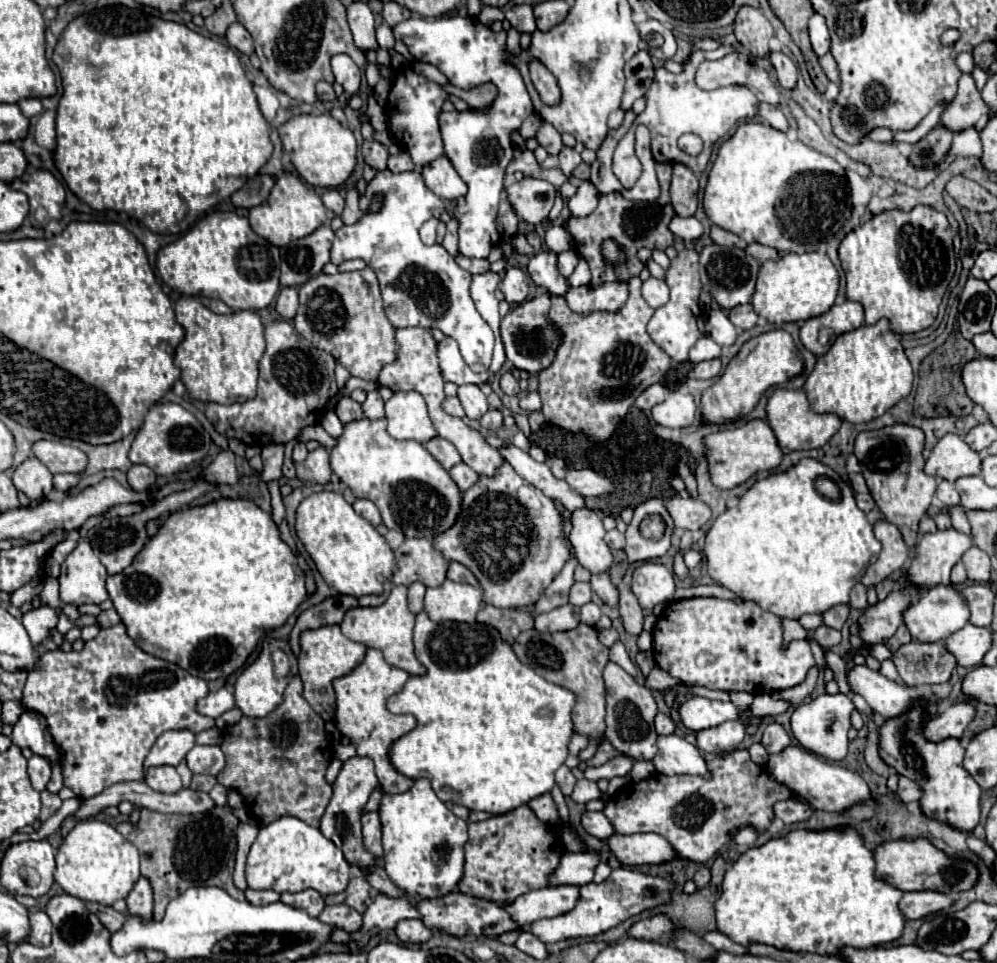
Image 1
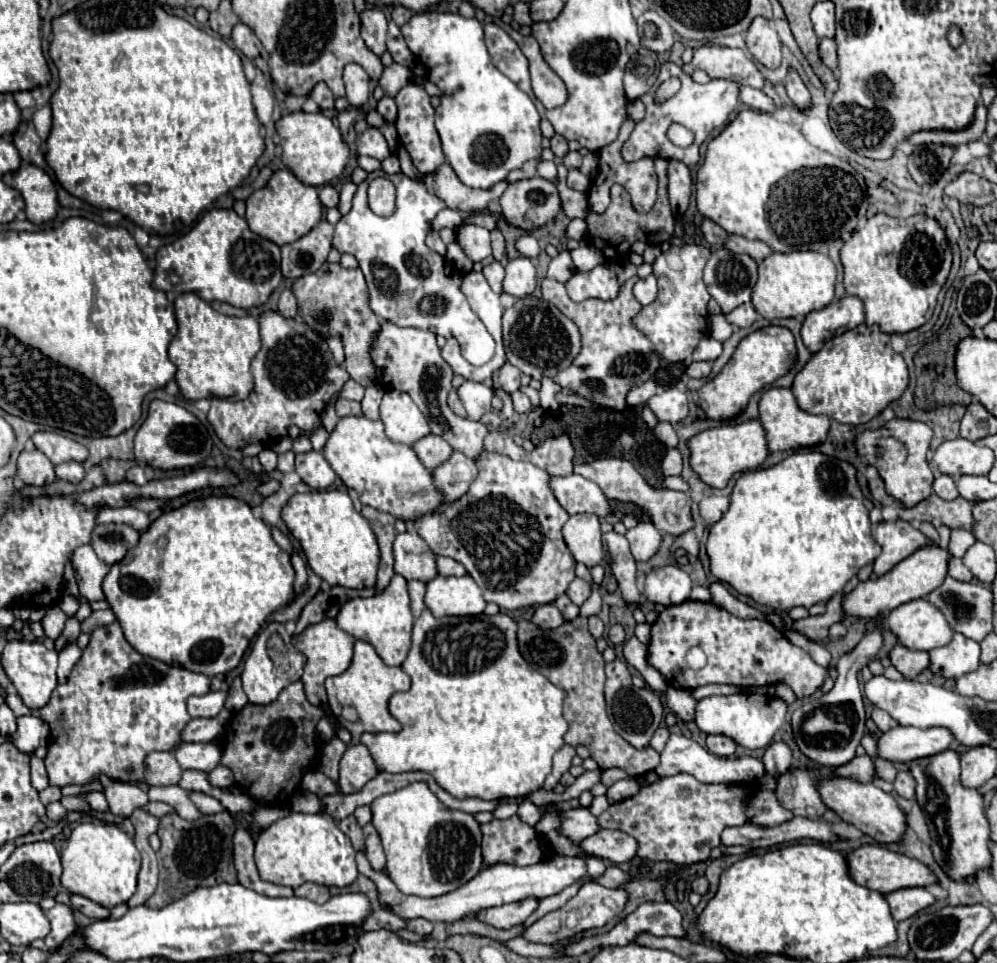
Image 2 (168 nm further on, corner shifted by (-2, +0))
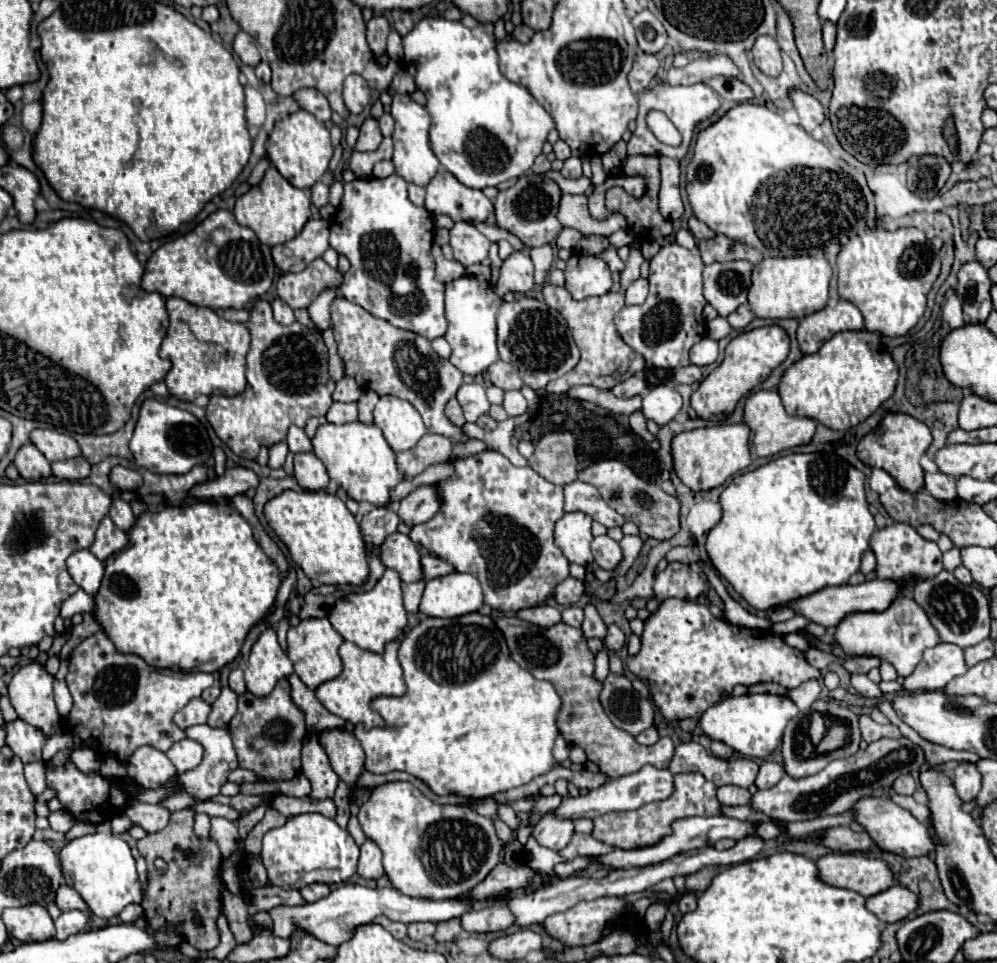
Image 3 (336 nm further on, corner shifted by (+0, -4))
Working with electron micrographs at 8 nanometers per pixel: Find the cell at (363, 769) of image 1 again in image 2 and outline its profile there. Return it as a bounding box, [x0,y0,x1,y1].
[340,744,378,794]

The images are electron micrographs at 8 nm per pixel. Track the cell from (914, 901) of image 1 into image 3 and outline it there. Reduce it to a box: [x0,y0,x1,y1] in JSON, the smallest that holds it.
[866,884,918,922]

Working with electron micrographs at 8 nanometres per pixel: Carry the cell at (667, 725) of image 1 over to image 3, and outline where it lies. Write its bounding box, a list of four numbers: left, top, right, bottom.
[636,726,660,746]

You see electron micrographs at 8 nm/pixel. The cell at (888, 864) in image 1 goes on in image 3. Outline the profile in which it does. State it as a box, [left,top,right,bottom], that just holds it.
[816,854,896,898]

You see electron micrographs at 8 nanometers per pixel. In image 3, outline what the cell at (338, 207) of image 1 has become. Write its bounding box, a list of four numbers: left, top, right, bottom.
[312,182,328,208]

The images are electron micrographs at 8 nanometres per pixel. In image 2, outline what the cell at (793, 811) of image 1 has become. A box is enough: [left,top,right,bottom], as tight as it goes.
[746,790,794,826]

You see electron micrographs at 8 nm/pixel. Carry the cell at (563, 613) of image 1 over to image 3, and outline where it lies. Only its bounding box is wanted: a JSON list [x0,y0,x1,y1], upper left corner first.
[516,604,560,628]

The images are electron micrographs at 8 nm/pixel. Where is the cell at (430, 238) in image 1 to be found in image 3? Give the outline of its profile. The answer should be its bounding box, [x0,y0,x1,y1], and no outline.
[432,244,466,284]

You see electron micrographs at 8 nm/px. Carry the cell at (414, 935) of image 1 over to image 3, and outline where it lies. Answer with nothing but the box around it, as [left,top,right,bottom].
[408,922,436,940]

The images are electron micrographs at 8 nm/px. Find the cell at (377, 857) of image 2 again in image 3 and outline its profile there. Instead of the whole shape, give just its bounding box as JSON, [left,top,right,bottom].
[358,840,384,880]

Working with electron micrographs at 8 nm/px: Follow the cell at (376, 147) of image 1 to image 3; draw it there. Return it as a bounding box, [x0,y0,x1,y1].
[356,116,382,152]

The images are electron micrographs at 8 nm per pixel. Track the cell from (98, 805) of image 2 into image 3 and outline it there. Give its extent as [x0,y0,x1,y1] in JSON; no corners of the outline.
[112,816,136,834]

